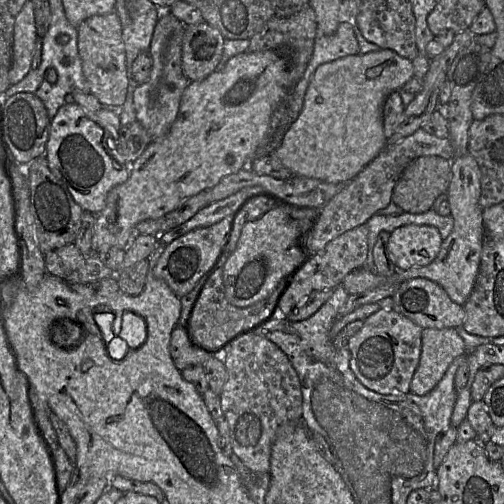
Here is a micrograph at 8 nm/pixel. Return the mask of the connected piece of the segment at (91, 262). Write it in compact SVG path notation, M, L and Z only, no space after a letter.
M73 243L46 253L44 262L47 274L69 284L91 284L114 275L96 255L82 254Z

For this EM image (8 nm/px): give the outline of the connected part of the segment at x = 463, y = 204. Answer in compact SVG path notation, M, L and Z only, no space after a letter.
M470 153L455 156L451 161L452 177L447 191L448 202L454 225L449 236L443 240L440 251L430 264L409 270L397 270L391 276L382 276L365 267L350 272L342 285L349 295L360 295L385 285L400 285L414 278L426 278L440 285L450 299L464 306L477 278L483 244L483 209L480 205L481 171L477 161Z

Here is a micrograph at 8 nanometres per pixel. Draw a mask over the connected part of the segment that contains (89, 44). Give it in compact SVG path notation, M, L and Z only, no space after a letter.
M114 11L105 15L92 16L77 27L78 53L82 61L84 76L90 93L104 108L112 109L120 116L121 106L126 101L128 75L125 43L118 14Z

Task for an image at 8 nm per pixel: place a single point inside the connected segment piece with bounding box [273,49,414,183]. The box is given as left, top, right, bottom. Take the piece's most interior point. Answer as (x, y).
(339, 131)

